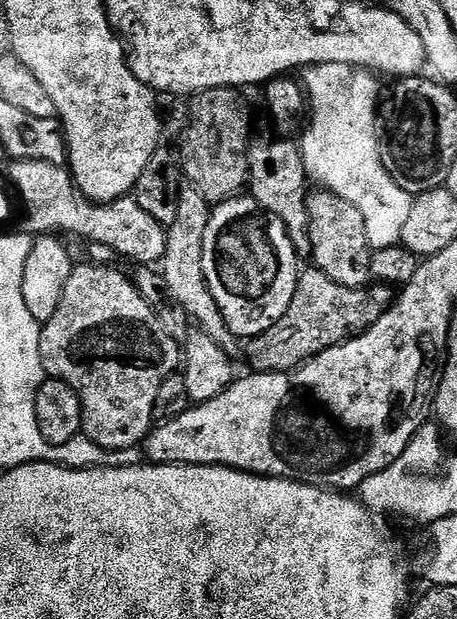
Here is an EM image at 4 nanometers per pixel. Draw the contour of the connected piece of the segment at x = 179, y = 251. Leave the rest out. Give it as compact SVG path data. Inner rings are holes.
M186 187L179 192L178 206L176 207L176 223L172 223L166 230L166 250L160 262L160 272L167 284L170 292L170 300L176 304L180 304L188 317L195 326L200 328L201 336L211 337L217 345L224 350L230 358L237 358L237 353L240 353L240 339L228 327L228 323L224 319L224 315L220 311L220 307L216 303L216 299L212 299L212 291L206 282L204 275L204 234L208 232L208 219L212 212L212 206L209 201L194 190L193 187Z

